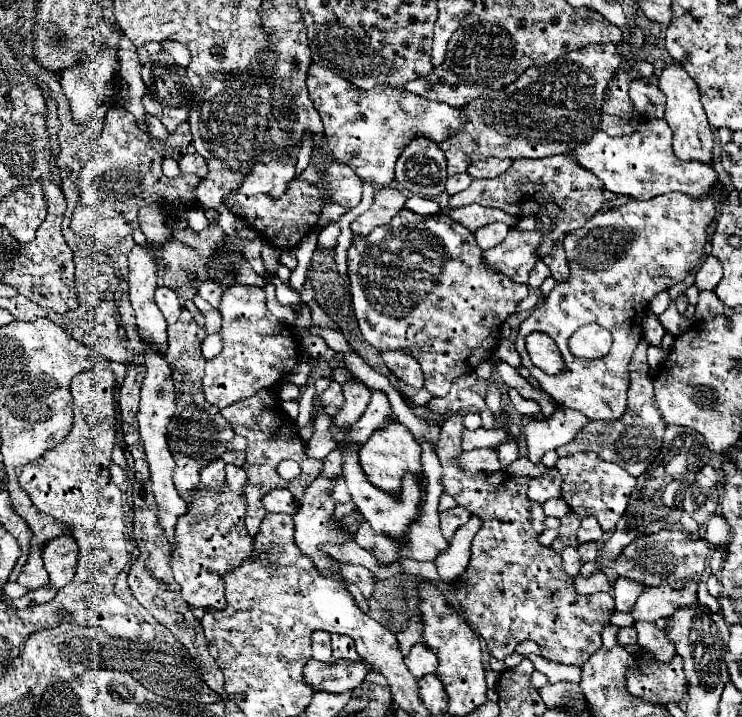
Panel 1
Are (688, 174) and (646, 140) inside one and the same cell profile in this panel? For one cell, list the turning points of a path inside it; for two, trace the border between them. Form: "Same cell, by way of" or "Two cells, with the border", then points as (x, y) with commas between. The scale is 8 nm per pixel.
Same cell, by way of (685, 177), (672, 171)

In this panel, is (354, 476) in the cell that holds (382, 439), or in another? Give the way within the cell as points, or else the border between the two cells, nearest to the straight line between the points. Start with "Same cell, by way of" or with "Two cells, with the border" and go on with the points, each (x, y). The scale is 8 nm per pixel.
Two cells, with the border (360, 445), (359, 462), (367, 478), (375, 486), (381, 488), (381, 490), (392, 492)

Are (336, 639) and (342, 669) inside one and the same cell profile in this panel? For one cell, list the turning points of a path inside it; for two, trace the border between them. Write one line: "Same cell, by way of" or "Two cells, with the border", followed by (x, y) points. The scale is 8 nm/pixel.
Two cells, with the border (330, 663), (335, 663), (336, 659), (339, 658), (347, 658), (347, 660), (352, 661), (359, 659)

